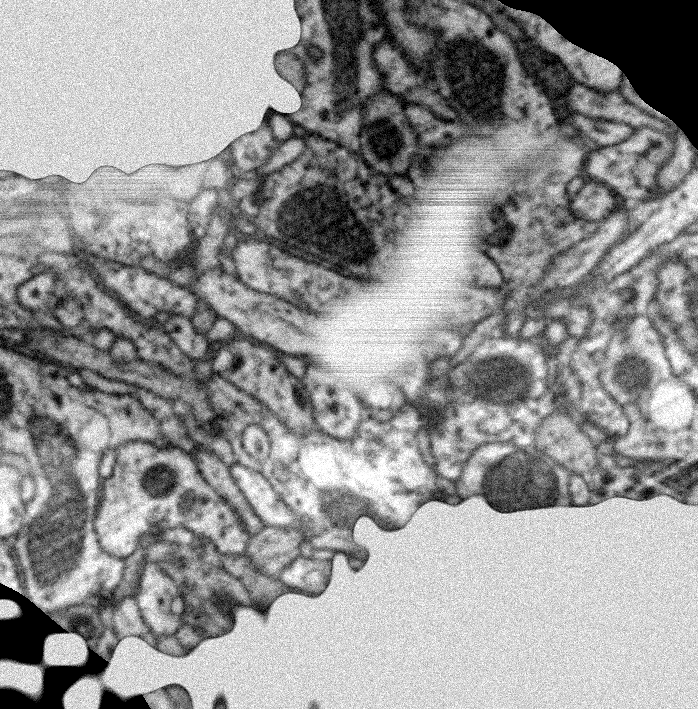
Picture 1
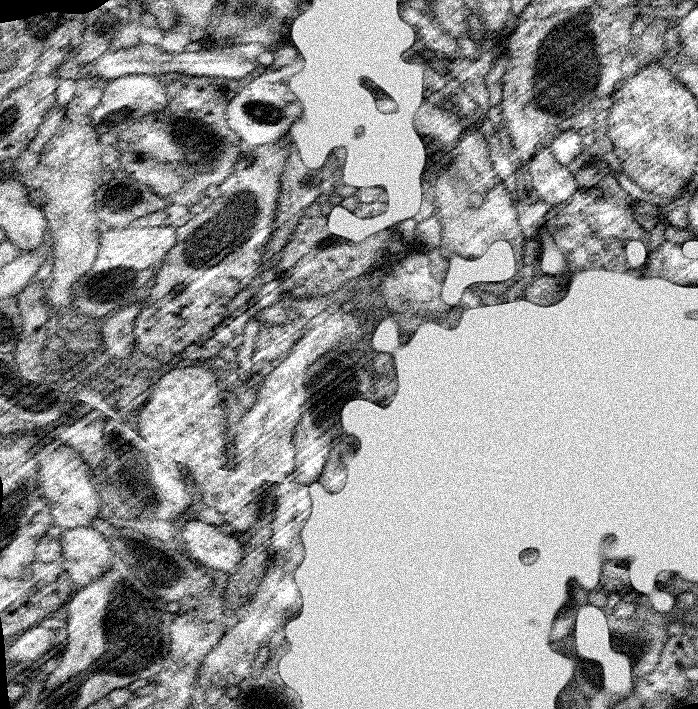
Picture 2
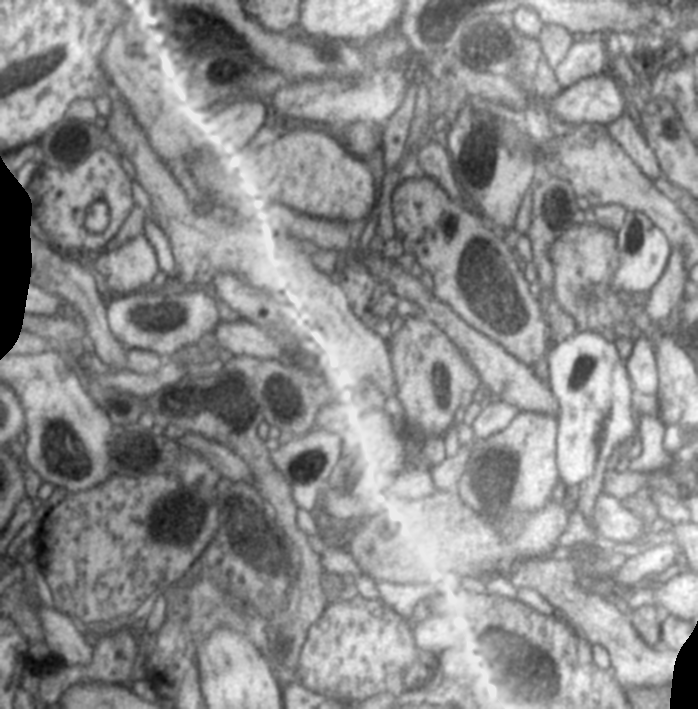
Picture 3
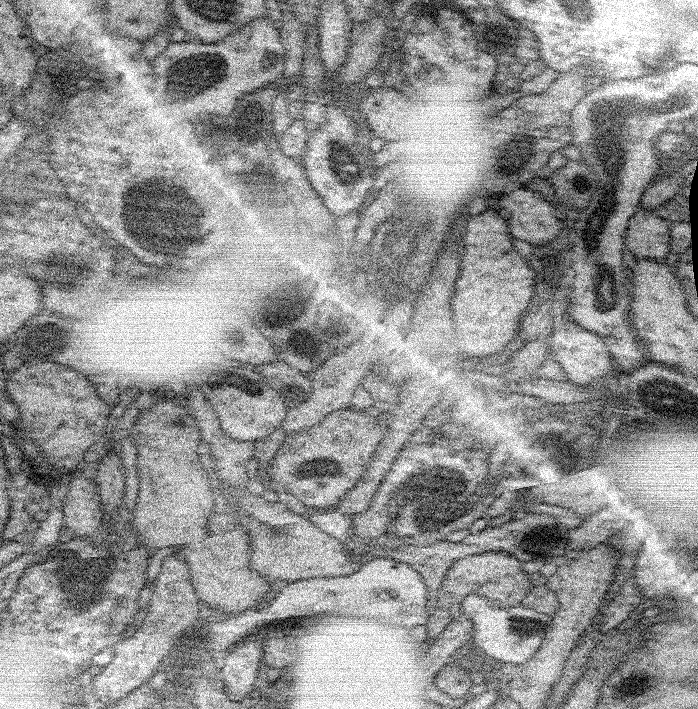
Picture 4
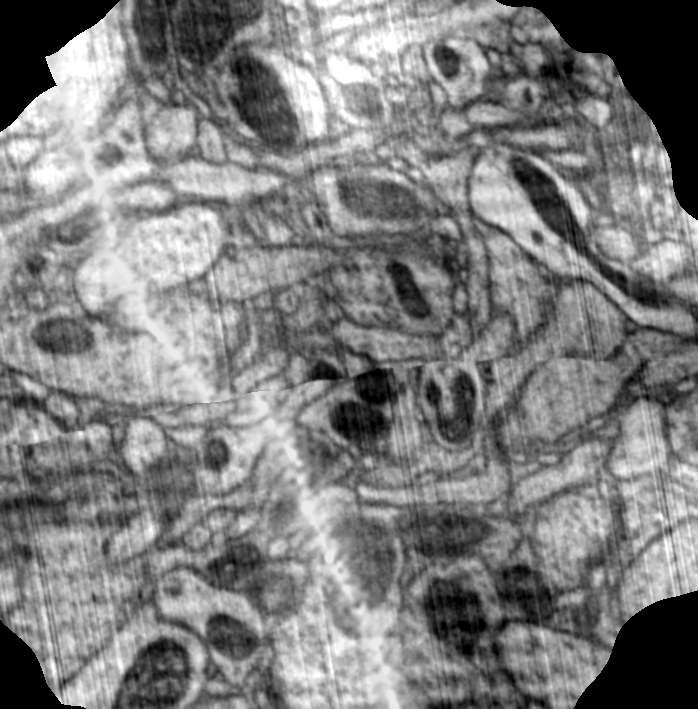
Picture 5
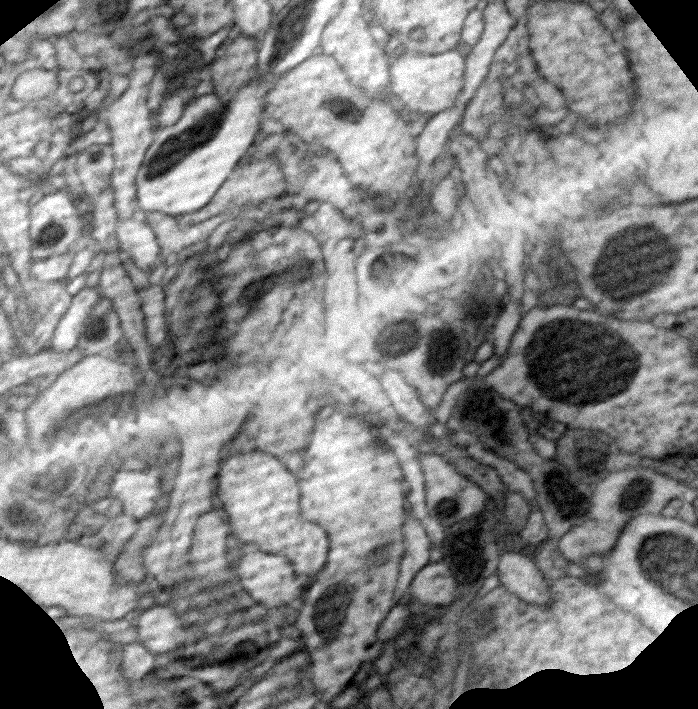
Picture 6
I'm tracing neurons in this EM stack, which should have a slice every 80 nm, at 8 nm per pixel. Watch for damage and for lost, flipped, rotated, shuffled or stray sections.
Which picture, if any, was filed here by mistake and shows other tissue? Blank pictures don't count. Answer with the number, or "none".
1

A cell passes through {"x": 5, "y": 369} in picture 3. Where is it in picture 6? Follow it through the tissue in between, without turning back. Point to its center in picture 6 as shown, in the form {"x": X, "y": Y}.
{"x": 621, "y": 496}

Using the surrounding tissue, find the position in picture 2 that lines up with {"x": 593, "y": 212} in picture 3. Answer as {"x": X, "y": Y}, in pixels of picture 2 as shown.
{"x": 114, "y": 162}

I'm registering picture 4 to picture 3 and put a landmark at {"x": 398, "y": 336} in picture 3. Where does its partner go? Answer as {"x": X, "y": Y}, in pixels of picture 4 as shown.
{"x": 355, "y": 419}

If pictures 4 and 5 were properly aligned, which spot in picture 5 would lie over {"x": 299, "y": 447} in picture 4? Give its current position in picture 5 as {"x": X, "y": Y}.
{"x": 409, "y": 327}

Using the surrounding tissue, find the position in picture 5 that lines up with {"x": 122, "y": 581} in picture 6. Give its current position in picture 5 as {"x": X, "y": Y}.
{"x": 87, "y": 108}

